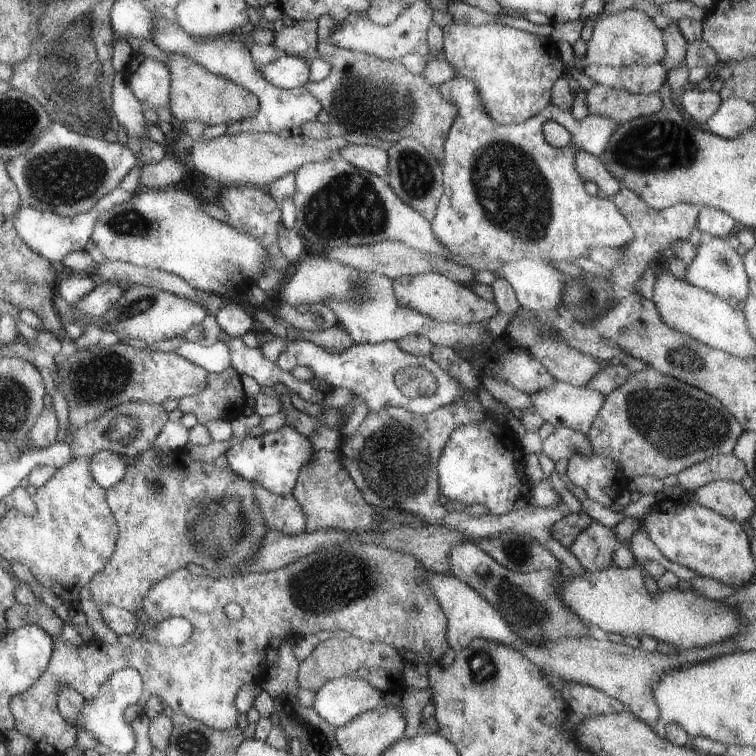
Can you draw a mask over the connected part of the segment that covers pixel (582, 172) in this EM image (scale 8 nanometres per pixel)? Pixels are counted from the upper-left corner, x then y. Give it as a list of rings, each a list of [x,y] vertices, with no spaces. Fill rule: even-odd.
[[[583,148],[575,150],[575,170],[583,182],[593,182],[605,194],[605,198],[613,198],[621,190],[619,180],[613,178],[605,170],[601,160],[597,156],[585,152]]]

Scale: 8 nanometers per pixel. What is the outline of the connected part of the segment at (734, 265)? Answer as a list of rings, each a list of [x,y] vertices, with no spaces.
[[[703,238],[703,242],[697,246],[695,258],[685,268],[685,282],[719,296],[721,300],[735,298],[739,302],[749,294],[749,278],[743,268],[743,256],[739,256],[727,240],[729,238]]]

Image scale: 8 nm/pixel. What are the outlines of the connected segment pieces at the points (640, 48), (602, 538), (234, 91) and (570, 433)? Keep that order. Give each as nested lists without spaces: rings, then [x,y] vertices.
[[[631,8],[617,14],[599,14],[593,24],[591,38],[587,42],[585,62],[589,66],[607,66],[607,68],[629,68],[629,66],[653,66],[661,64],[665,56],[665,42],[661,30],[655,28],[651,16]]]
[[[593,520],[591,526],[587,526],[569,546],[569,550],[587,572],[605,570],[613,564],[611,556],[617,550],[613,528],[605,528]]]
[[[125,38],[133,50],[133,54],[141,54],[145,58],[153,58],[153,60],[161,60],[167,64],[169,68],[169,76],[171,76],[171,90],[169,90],[169,108],[173,114],[173,122],[183,126],[185,122],[201,122],[205,126],[219,126],[219,124],[235,124],[241,122],[245,118],[255,116],[257,108],[259,108],[259,100],[247,92],[245,88],[241,88],[239,84],[215,76],[211,72],[207,72],[205,68],[201,68],[197,62],[193,62],[187,56],[177,56],[177,54],[167,54],[163,50],[159,50],[159,46],[155,46],[151,40],[145,38]]]
[[[559,426],[541,442],[541,454],[559,462],[569,460],[573,456],[591,456],[593,448],[585,434]]]

